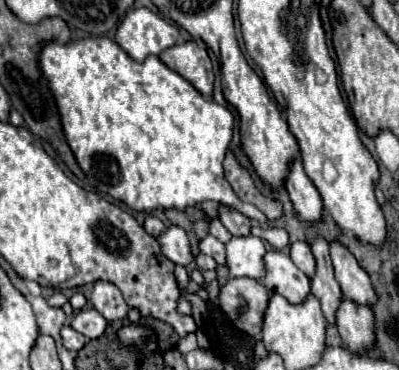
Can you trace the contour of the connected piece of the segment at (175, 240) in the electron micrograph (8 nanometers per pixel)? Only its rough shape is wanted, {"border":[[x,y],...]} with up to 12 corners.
{"border":[[169,226],[161,236],[165,256],[187,266],[193,262],[187,232]]}

